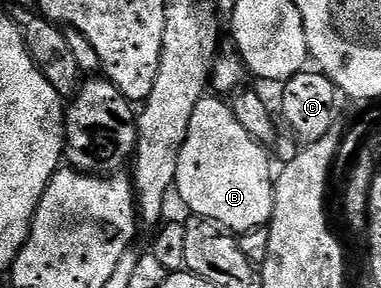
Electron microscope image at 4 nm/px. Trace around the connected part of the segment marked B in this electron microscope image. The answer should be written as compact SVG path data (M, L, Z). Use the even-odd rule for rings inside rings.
M205 95L194 106L194 118L190 118L190 130L178 158L174 188L180 191L191 215L213 220L233 234L243 234L271 221L276 197L273 161L270 156L268 161L265 145L234 118L231 107L215 98L220 99Z

